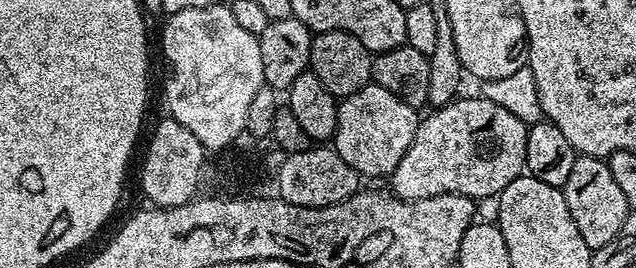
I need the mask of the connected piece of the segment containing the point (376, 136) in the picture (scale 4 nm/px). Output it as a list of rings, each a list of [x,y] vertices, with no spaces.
[[[375,83],[366,84],[354,95],[339,102],[336,110],[335,151],[342,159],[346,159],[346,163],[350,163],[350,167],[354,167],[354,171],[359,173],[361,178],[387,178],[396,170],[398,163],[402,163],[402,155],[406,155],[406,147],[410,147],[414,131],[418,131],[421,120],[421,114],[414,107],[402,103],[398,95],[390,95],[386,87],[378,87]]]

